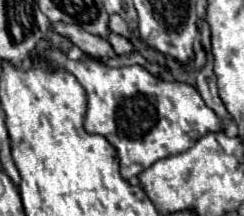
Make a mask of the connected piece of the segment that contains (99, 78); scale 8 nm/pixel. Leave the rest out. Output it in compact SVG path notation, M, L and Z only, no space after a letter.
M58 48L38 52L38 60L44 60L46 70L50 72L66 70L74 74L84 86L88 94L86 132L104 136L116 148L124 180L134 180L136 174L152 166L156 160L180 154L202 136L222 130L218 116L204 104L196 88L160 80L140 64L110 68L102 60L90 56L86 60L70 60Z

